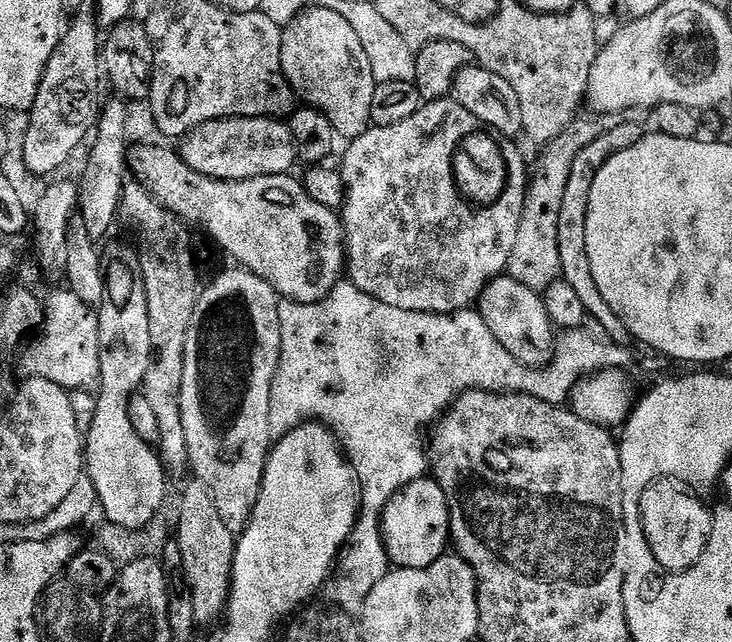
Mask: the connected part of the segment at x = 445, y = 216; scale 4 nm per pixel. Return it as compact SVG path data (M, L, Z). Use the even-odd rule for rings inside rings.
M432 98L421 103L420 108L410 118L402 118L402 122L394 122L394 126L369 127L368 131L356 137L347 145L344 152L344 170L342 169L342 223L344 225L344 247L346 249L346 276L362 294L370 294L370 298L378 298L378 302L386 302L386 306L398 306L398 310L414 310L415 312L425 312L426 314L446 314L455 312L468 299L475 297L483 289L489 280L501 275L507 266L507 258L511 247L514 246L515 234L519 232L519 214L522 213L524 205L524 194L528 191L529 169L524 168L524 160L520 157L520 152L507 140L506 135L496 130L486 131L485 124L478 118L472 116L468 110L464 109L453 98ZM468 140L474 142L470 148L472 154L480 154L482 158L480 164L488 170L490 176L490 194L480 194L480 198L474 198L464 192L460 180L458 180L458 164L456 164L456 150L462 146L464 152L468 152ZM482 140L482 148L476 146L476 142Z

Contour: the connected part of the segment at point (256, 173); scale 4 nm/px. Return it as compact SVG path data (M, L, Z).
M236 116L233 120L211 120L200 124L191 132L179 137L178 153L182 162L190 166L198 176L209 176L211 180L249 180L263 176L282 176L293 167L293 145L287 129L279 119L266 116Z

